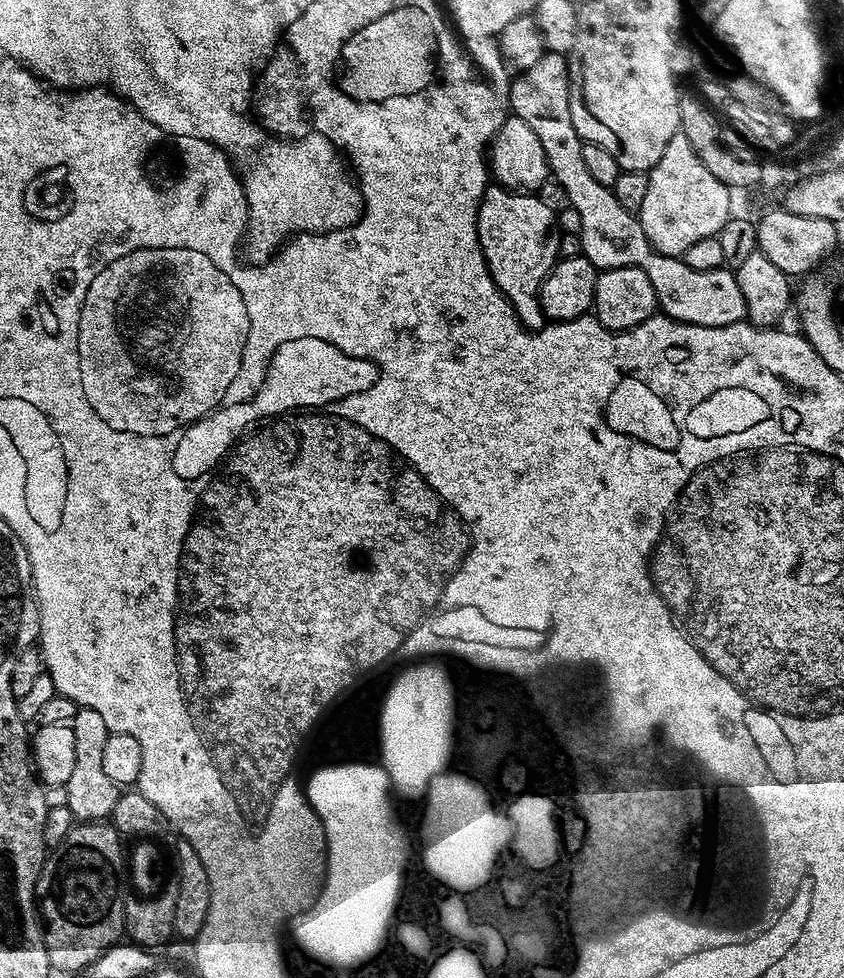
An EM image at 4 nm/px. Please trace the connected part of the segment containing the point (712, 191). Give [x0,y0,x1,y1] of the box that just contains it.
[638,131,734,257]

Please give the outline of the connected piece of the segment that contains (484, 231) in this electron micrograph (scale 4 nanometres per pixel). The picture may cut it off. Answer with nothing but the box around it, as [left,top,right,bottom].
[476,186,560,332]

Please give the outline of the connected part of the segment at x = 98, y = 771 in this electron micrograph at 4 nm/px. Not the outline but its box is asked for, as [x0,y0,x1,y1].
[68,708,121,822]

